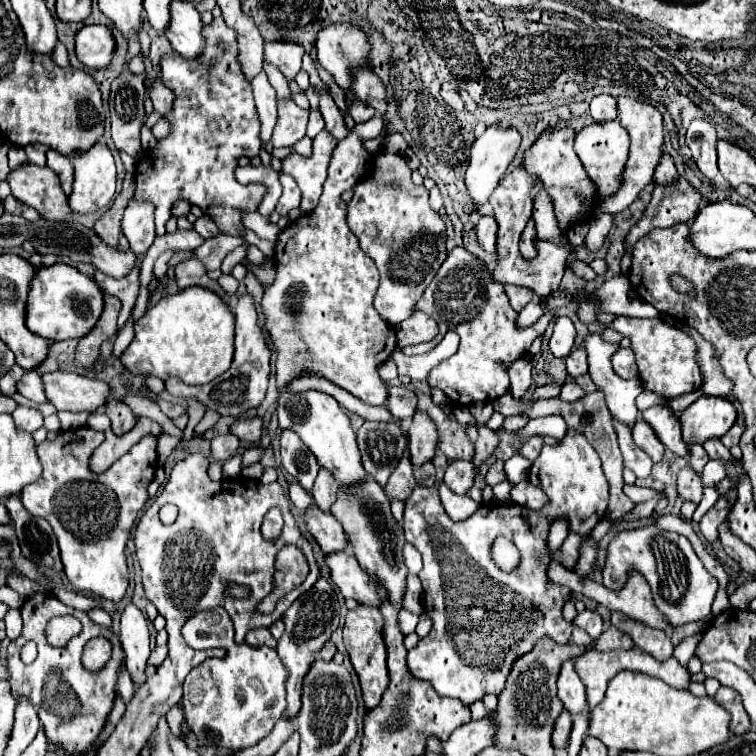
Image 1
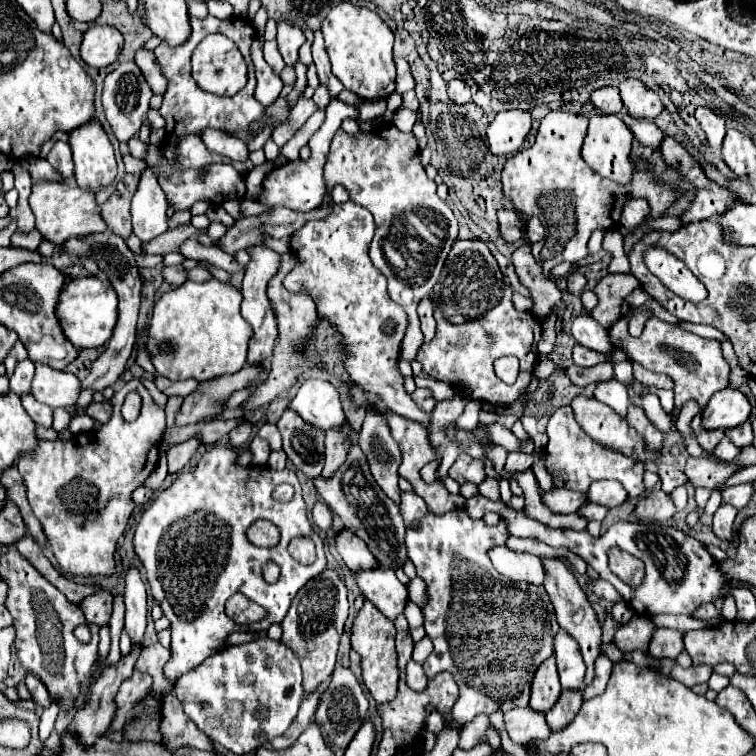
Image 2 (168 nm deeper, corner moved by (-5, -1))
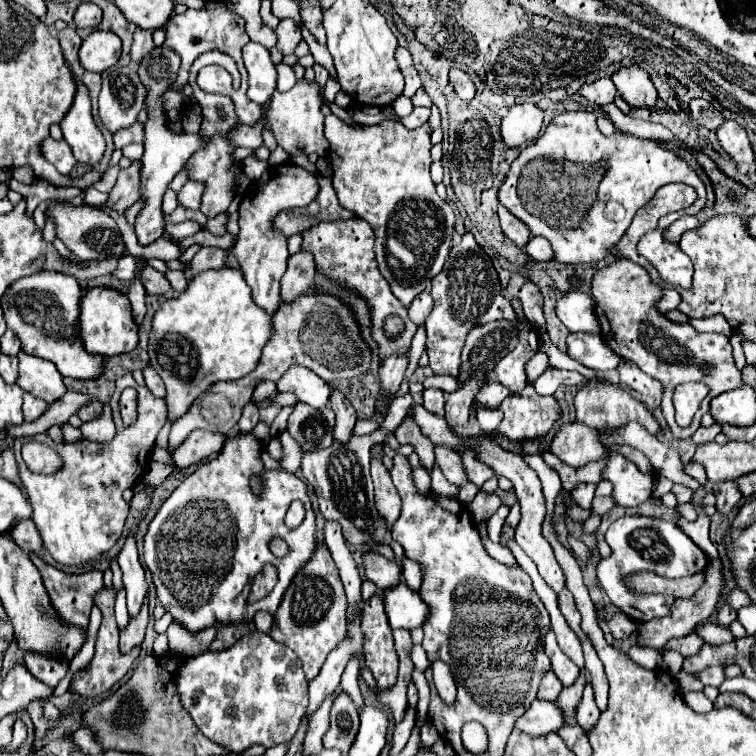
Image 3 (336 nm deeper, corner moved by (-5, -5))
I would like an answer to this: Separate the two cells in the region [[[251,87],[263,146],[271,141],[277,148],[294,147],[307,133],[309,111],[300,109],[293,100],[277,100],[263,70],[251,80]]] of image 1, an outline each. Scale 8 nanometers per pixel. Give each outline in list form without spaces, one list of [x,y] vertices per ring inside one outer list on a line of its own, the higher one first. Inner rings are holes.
[[[263,70],[251,80],[251,87],[257,119],[260,123],[259,137],[265,146],[272,140],[273,131],[278,121],[276,92],[268,82],[266,72]]]
[[[277,100],[278,121],[274,128],[271,143],[274,147],[294,147],[307,133],[309,111],[300,109],[293,100]]]

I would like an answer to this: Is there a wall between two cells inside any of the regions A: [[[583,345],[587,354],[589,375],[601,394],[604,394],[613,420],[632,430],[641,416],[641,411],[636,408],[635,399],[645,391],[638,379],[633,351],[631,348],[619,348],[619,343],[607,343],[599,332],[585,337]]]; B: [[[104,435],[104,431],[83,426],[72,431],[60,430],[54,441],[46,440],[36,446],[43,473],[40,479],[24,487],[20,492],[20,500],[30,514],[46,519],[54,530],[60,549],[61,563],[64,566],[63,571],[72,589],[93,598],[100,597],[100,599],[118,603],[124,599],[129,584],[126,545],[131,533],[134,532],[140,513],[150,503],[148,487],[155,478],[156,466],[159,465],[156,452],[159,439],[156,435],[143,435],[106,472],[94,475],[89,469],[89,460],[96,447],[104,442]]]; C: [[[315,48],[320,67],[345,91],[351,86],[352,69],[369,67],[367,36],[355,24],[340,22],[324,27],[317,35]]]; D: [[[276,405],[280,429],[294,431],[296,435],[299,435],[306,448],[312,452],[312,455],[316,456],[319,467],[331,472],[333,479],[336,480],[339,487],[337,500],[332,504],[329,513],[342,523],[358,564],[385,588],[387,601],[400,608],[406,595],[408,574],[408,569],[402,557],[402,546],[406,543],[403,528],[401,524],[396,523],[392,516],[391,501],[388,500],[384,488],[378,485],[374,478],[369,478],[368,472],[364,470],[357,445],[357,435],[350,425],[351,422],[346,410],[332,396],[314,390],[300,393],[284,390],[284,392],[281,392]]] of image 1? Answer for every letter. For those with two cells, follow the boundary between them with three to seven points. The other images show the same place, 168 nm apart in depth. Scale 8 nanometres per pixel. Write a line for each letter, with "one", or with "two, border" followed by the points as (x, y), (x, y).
A: two, border (619, 348), (610, 357), (612, 369), (624, 379), (637, 379)
B: one
C: one
D: two, border (369, 478), (356, 486), (339, 488)

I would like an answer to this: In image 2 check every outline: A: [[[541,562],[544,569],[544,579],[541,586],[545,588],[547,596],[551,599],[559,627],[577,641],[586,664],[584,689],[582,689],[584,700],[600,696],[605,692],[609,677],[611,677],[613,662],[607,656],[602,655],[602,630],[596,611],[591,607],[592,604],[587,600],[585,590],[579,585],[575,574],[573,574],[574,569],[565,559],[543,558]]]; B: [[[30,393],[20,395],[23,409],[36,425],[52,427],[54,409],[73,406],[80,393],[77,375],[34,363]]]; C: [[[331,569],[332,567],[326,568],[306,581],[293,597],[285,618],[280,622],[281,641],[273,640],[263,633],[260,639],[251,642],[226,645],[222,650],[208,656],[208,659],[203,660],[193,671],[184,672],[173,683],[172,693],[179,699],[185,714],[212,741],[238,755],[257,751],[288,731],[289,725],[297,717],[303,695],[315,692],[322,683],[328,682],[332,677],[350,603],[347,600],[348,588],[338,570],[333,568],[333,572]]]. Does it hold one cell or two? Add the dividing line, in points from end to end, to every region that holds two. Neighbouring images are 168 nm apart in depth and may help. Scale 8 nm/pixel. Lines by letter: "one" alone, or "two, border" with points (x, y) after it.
A: two, border (601, 655), (594, 661), (592, 681), (584, 687)
B: two, border (29, 393), (37, 400), (54, 408)
C: two, border (279, 641), (282, 641), (299, 660), (301, 685), (305, 693)

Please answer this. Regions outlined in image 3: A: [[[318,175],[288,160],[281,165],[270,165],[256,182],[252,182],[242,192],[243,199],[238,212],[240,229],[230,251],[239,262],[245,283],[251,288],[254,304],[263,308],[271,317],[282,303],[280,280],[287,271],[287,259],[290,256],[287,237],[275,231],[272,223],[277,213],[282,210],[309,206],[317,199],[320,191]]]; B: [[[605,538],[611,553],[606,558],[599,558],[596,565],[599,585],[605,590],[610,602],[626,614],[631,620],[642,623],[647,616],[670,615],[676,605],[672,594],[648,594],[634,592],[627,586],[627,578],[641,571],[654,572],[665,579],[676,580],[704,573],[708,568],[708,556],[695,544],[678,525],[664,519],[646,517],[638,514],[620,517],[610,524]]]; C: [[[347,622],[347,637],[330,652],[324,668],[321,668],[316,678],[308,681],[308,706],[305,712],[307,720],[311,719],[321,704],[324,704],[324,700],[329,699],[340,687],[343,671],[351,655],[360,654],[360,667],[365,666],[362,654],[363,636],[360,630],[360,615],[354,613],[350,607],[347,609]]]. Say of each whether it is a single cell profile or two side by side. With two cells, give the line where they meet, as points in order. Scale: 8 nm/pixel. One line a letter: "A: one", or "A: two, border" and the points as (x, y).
A: one
B: one
C: one

